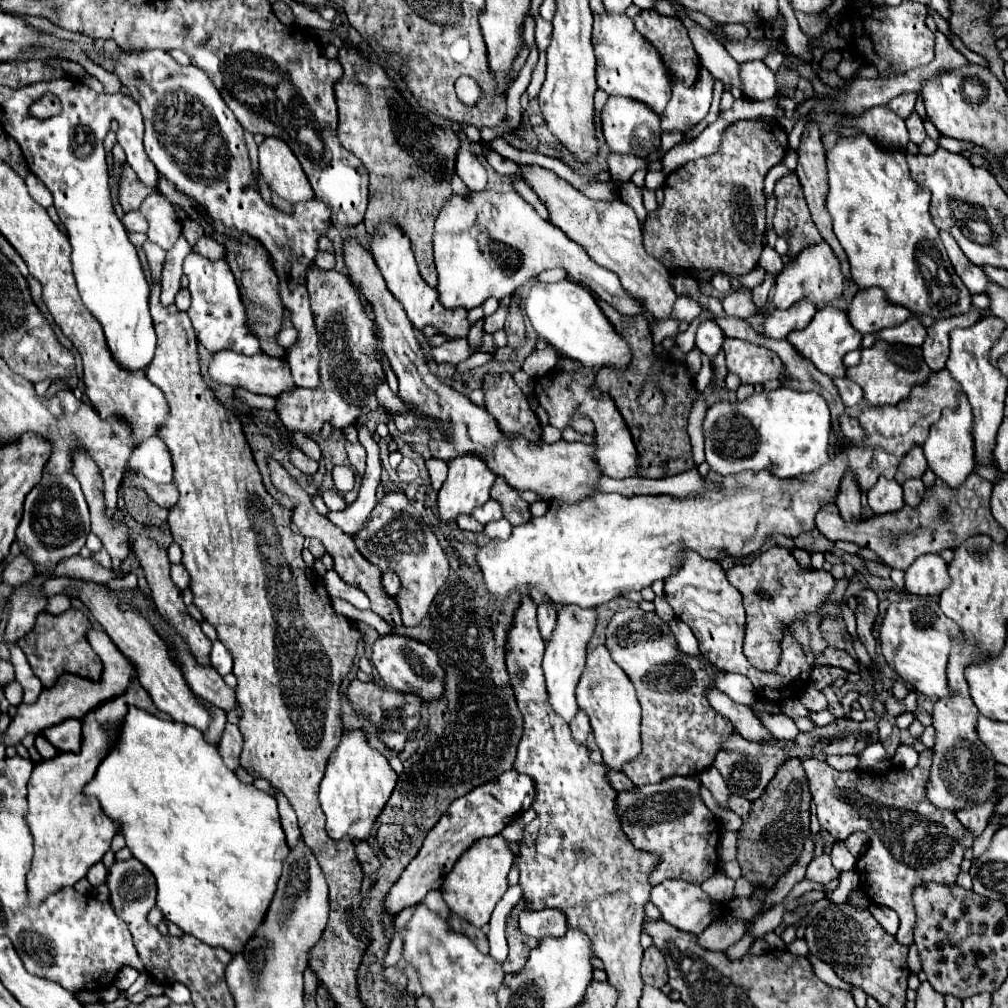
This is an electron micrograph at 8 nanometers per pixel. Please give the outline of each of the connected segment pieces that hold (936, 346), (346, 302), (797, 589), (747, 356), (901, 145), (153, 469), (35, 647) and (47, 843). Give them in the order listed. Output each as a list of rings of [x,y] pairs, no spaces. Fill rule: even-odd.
[[[977,307],[969,309],[967,313],[963,313],[959,317],[937,319],[935,325],[931,329],[927,329],[927,339],[925,339],[923,347],[921,347],[925,363],[933,371],[943,369],[945,361],[949,357],[949,331],[953,331],[955,327],[971,327],[979,319],[983,319],[983,315],[981,315],[981,311]]]
[[[313,265],[307,273],[307,289],[311,297],[313,321],[319,331],[321,383],[315,389],[295,389],[281,395],[275,411],[289,431],[315,435],[321,431],[325,421],[337,429],[343,429],[353,425],[361,415],[375,411],[379,407],[375,397],[377,381],[385,381],[385,371],[383,355],[377,349],[373,321],[367,317],[349,277],[335,269],[323,271]]]
[[[771,547],[769,553],[757,557],[751,565],[737,565],[727,571],[727,579],[741,591],[743,605],[747,611],[747,633],[743,653],[749,663],[759,671],[775,671],[781,659],[781,625],[793,625],[797,619],[805,619],[809,623],[809,631],[813,637],[813,655],[819,655],[827,641],[819,631],[819,609],[827,603],[829,591],[835,587],[835,579],[825,569],[803,569],[791,555],[791,551],[783,547]],[[757,589],[767,591],[767,599],[757,595]]]
[[[725,337],[723,351],[727,369],[737,373],[741,383],[765,383],[769,379],[779,379],[783,371],[783,363],[777,353],[761,345]]]
[[[879,105],[869,111],[865,111],[857,119],[845,119],[845,127],[859,127],[863,133],[877,143],[879,147],[885,147],[889,151],[905,151],[909,143],[909,133],[905,127],[905,121],[897,117],[889,107]]]
[[[149,437],[135,447],[135,451],[129,459],[129,469],[141,471],[153,483],[171,483],[173,481],[171,455],[169,455],[167,445],[159,437]]]
[[[67,609],[65,613],[59,613],[59,615],[51,615],[43,611],[37,615],[33,629],[17,641],[17,645],[27,655],[27,661],[33,673],[41,679],[45,689],[49,689],[63,673],[81,675],[91,681],[97,681],[101,677],[103,663],[87,641],[89,629],[91,629],[91,623],[79,609]]]
[[[131,681],[125,693],[107,699],[103,705],[97,705],[89,713],[81,717],[81,751],[79,753],[59,753],[53,759],[43,759],[35,763],[35,769],[29,779],[29,809],[27,809],[27,825],[35,839],[35,855],[33,865],[27,873],[27,887],[29,887],[29,901],[39,905],[45,901],[49,893],[65,885],[75,885],[83,879],[89,867],[105,855],[111,847],[111,839],[119,831],[119,825],[111,821],[99,801],[95,797],[87,797],[83,787],[93,779],[99,763],[109,753],[119,729],[121,721],[127,715],[127,709],[135,705],[147,713],[153,713],[163,719],[171,719],[169,715],[155,709],[149,693],[139,685],[139,681]]]

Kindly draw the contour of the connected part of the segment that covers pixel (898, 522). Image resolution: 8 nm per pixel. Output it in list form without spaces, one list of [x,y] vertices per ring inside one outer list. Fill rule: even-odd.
[[[971,473],[967,481],[955,489],[949,489],[941,479],[935,481],[931,489],[927,489],[921,505],[917,509],[909,509],[907,505],[901,509],[901,513],[889,513],[889,517],[877,517],[873,515],[867,521],[859,523],[845,523],[839,517],[839,509],[835,503],[825,505],[817,515],[817,529],[821,535],[825,535],[829,541],[851,541],[859,547],[867,547],[875,551],[885,565],[893,569],[907,569],[919,555],[925,553],[941,553],[943,549],[955,549],[959,547],[967,537],[973,535],[987,535],[995,543],[1005,541],[1005,529],[993,521],[991,509],[989,509],[989,497],[991,497],[991,483],[979,477],[977,473]]]

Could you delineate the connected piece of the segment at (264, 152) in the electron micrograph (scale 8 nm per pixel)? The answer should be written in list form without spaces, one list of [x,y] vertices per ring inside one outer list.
[[[265,137],[259,145],[259,169],[269,187],[285,201],[295,205],[313,197],[313,189],[309,189],[309,181],[305,181],[301,163],[285,141]]]

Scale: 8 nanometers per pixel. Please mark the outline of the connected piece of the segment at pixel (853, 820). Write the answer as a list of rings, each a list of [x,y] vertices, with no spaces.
[[[931,749],[919,753],[919,763],[913,769],[903,769],[903,767],[891,767],[887,775],[881,773],[869,773],[869,771],[835,771],[829,767],[825,761],[817,759],[807,759],[803,761],[803,769],[809,777],[809,787],[813,801],[817,805],[817,817],[823,829],[827,829],[837,841],[847,839],[853,831],[865,831],[869,833],[869,847],[867,851],[857,859],[857,871],[865,879],[867,887],[867,897],[875,905],[885,905],[893,909],[899,919],[899,931],[897,931],[897,941],[901,945],[911,945],[913,943],[913,929],[915,929],[915,907],[911,901],[913,887],[921,883],[941,883],[941,885],[953,885],[957,875],[959,875],[959,865],[963,861],[963,851],[965,847],[971,847],[975,837],[957,821],[953,811],[947,809],[937,809],[925,801],[925,783],[929,779],[929,767],[931,767]]]

